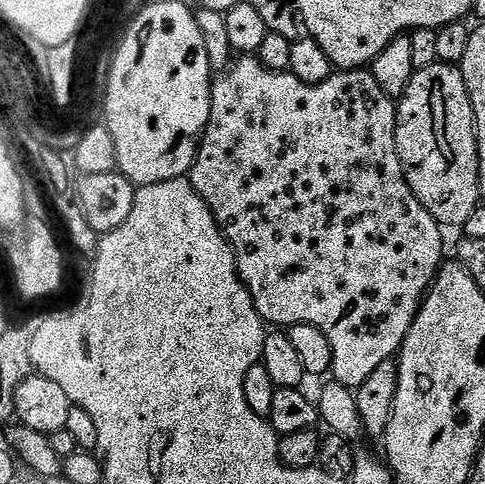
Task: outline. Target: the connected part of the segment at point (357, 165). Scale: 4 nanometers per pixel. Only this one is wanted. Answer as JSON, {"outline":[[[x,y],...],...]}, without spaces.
{"outline":[[[244,54],[227,71],[215,77],[212,86],[210,118],[208,119],[208,124],[204,127],[203,137],[198,144],[196,161],[192,163],[190,173],[192,188],[203,198],[206,206],[210,206],[210,210],[214,214],[217,224],[220,225],[220,231],[224,233],[224,237],[228,239],[228,245],[234,250],[238,274],[242,278],[242,282],[248,287],[250,298],[254,298],[254,306],[258,310],[258,314],[264,319],[265,325],[291,326],[293,324],[309,324],[310,326],[318,326],[318,330],[322,330],[322,334],[326,334],[326,338],[330,338],[330,350],[334,350],[334,362],[332,363],[331,375],[334,377],[335,383],[353,390],[360,388],[362,382],[366,382],[366,378],[370,378],[370,374],[374,374],[374,370],[378,370],[378,366],[382,366],[382,362],[392,360],[399,353],[400,347],[404,345],[406,334],[414,322],[414,318],[420,312],[420,305],[424,303],[428,289],[432,286],[432,281],[436,279],[446,260],[446,257],[444,257],[444,236],[440,233],[443,232],[442,226],[428,213],[426,206],[422,206],[422,202],[418,202],[418,198],[410,190],[410,186],[406,182],[406,174],[402,170],[402,162],[398,158],[398,146],[396,145],[397,107],[397,101],[393,97],[388,96],[386,90],[382,90],[382,86],[378,86],[378,82],[372,77],[371,71],[340,70],[330,78],[326,78],[326,82],[307,84],[299,80],[293,72],[275,72],[267,68],[255,55]]]}

